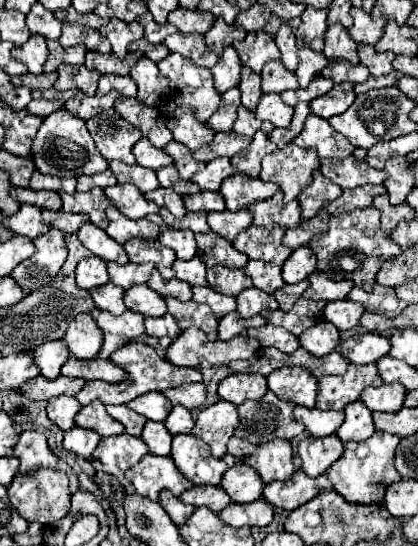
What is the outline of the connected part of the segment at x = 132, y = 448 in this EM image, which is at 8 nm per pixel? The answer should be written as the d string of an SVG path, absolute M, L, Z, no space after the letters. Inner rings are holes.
M125 433L101 439L89 461L97 471L113 475L123 485L125 493L135 493L135 489L131 489L131 483L125 479L123 473L135 463L139 463L147 453L149 449L143 439Z

